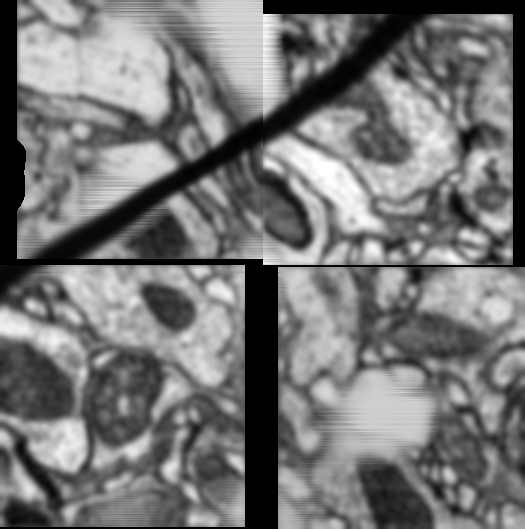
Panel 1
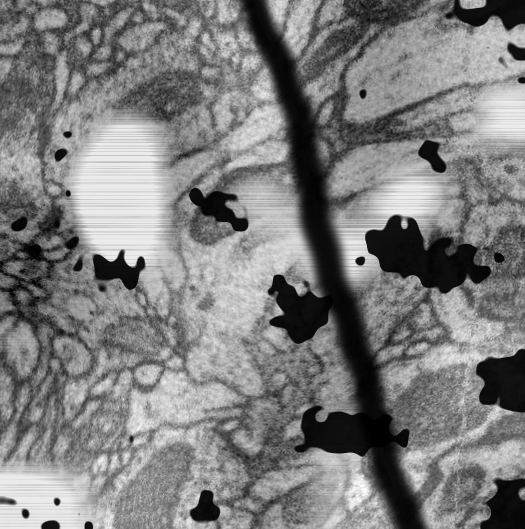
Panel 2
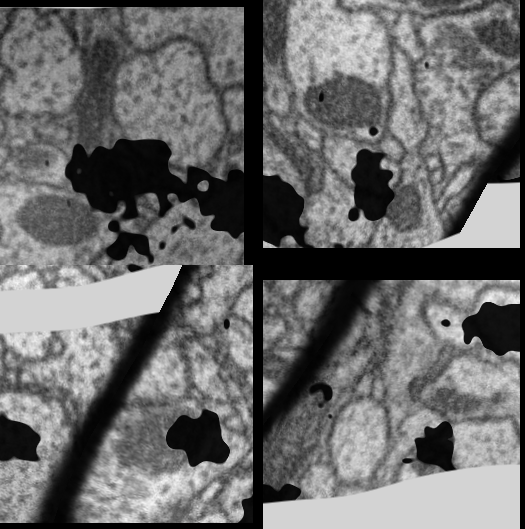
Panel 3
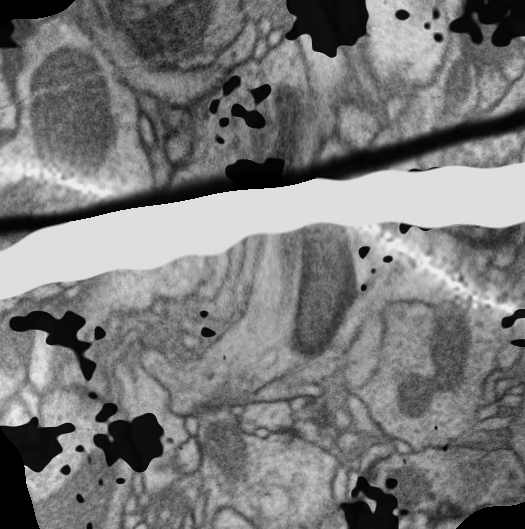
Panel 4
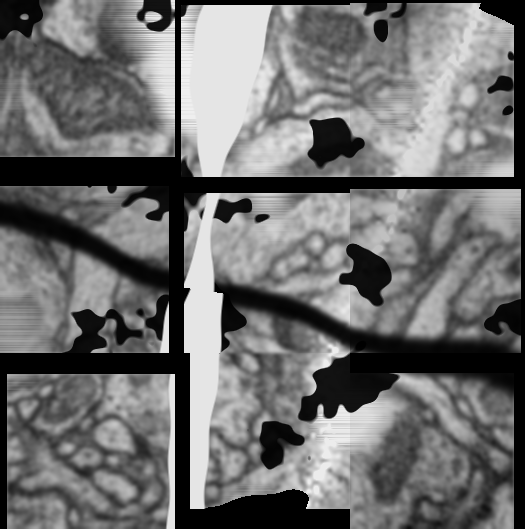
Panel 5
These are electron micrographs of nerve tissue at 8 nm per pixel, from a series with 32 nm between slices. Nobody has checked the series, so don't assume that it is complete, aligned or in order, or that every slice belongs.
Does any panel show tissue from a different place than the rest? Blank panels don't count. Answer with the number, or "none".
3

